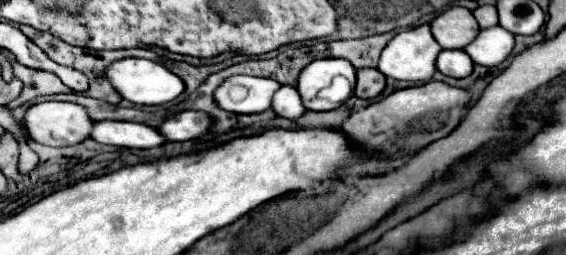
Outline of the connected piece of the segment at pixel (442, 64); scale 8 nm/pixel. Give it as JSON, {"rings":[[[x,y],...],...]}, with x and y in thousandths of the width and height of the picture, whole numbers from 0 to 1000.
{"rings":[[[781,200],[774,216],[770,263],[781,294],[788,302],[802,302],[802,310],[816,310],[827,302],[837,271],[834,231],[823,216],[823,200]]]}

